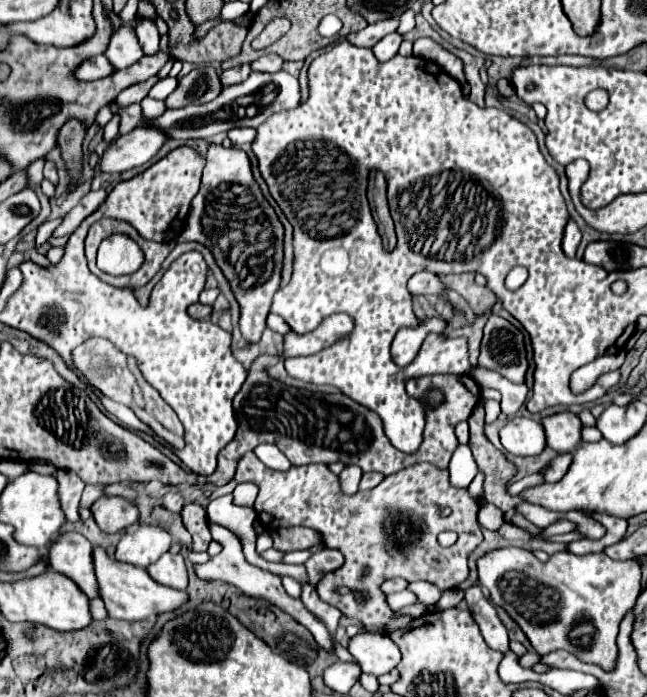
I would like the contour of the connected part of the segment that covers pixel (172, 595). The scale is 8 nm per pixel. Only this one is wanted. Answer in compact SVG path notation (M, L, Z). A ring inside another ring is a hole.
M94 546L92 552L94 558L94 572L98 580L98 596L106 604L106 612L110 618L116 620L144 620L150 616L156 616L160 612L176 610L188 600L188 594L182 590L166 588L154 582L144 568L136 568L132 564L122 564L114 556L108 556L102 546Z

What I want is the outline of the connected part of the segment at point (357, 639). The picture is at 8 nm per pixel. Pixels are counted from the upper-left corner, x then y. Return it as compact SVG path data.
M358 634L350 638L348 652L360 664L362 672L380 676L396 668L402 654L386 634Z

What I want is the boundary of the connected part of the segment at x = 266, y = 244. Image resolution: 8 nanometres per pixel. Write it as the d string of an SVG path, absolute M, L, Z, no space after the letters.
M210 146L206 152L202 186L190 204L180 240L200 242L212 252L240 304L240 332L248 342L260 340L266 328L272 296L280 286L282 238L284 228L254 182L246 152L236 146Z

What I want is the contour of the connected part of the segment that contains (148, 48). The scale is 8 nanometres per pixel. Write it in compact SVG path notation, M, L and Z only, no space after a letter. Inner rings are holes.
M136 18L136 20L138 20L136 36L138 36L138 42L142 44L142 52L144 52L144 56L154 56L160 50L158 28L150 20L144 20L144 18Z

